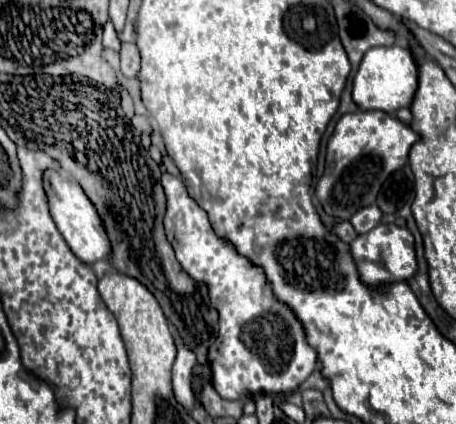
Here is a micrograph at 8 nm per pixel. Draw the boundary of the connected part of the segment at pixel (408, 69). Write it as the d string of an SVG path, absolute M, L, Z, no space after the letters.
M382 46L372 48L364 54L360 68L354 76L352 98L362 110L384 110L386 114L394 114L400 108L412 104L412 98L418 90L418 66L414 54L408 46Z

